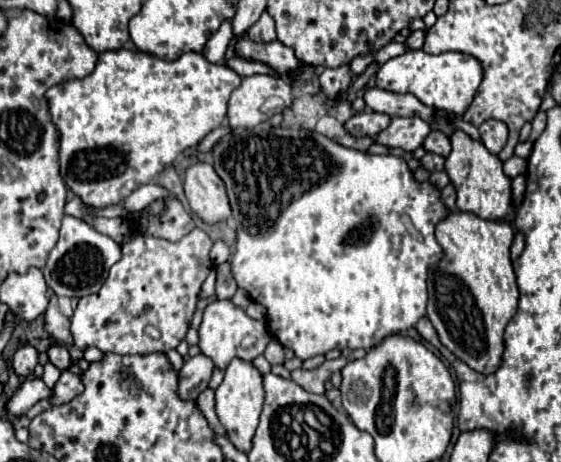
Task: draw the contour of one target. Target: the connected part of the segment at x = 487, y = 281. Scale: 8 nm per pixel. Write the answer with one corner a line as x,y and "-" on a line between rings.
453,211
435,227
435,239
443,247
443,257
429,269
427,289
427,317
433,323
441,343
461,361
465,361
471,369
479,373
493,373
501,363
503,353
503,329
511,321
517,311
519,289
511,263
511,241
515,237
515,229
511,231
509,221
483,221
475,213

